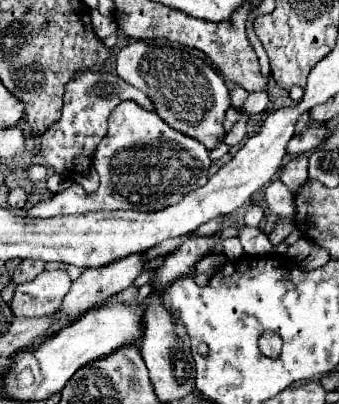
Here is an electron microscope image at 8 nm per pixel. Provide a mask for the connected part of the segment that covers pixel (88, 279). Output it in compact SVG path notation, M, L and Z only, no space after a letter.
M137 252L135 256L125 256L123 260L115 260L111 264L105 264L103 268L85 268L83 274L77 280L73 280L73 286L71 286L69 294L65 296L61 310L65 312L65 316L77 318L79 314L87 312L89 308L105 302L109 296L113 296L113 294L125 290L127 286L131 286L133 280L145 270L145 266L147 266L145 252Z

